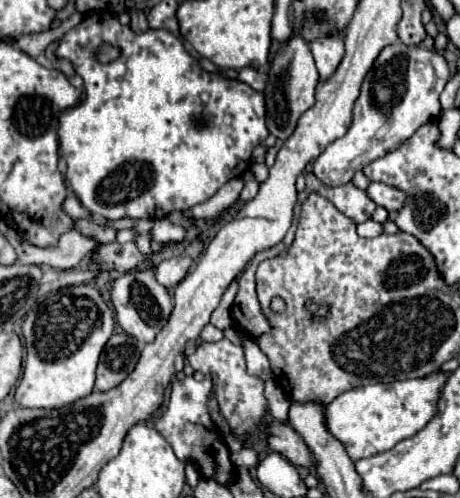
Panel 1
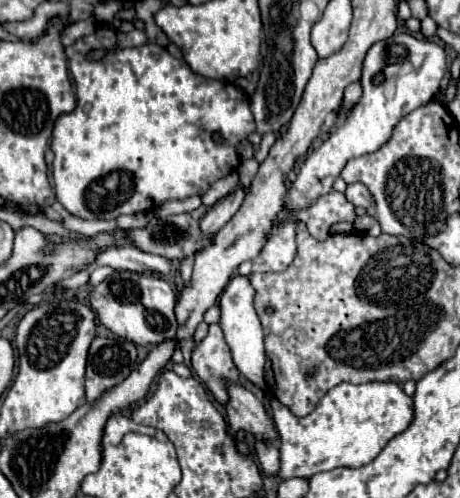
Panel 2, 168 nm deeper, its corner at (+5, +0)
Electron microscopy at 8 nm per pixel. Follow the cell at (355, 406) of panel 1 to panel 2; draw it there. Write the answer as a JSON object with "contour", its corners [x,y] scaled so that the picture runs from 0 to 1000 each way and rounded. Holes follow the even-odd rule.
{"contour":[[[807,765],[785,773],[728,773],[728,781],[720,781],[667,837],[641,837],[602,801],[589,801],[589,829],[607,869],[607,906],[615,902],[602,958],[620,966],[637,958],[672,962],[685,950],[733,938],[776,942],[780,934],[798,934],[798,926],[811,926],[850,878],[885,861],[898,821],[893,797],[880,793],[863,769]]]}

